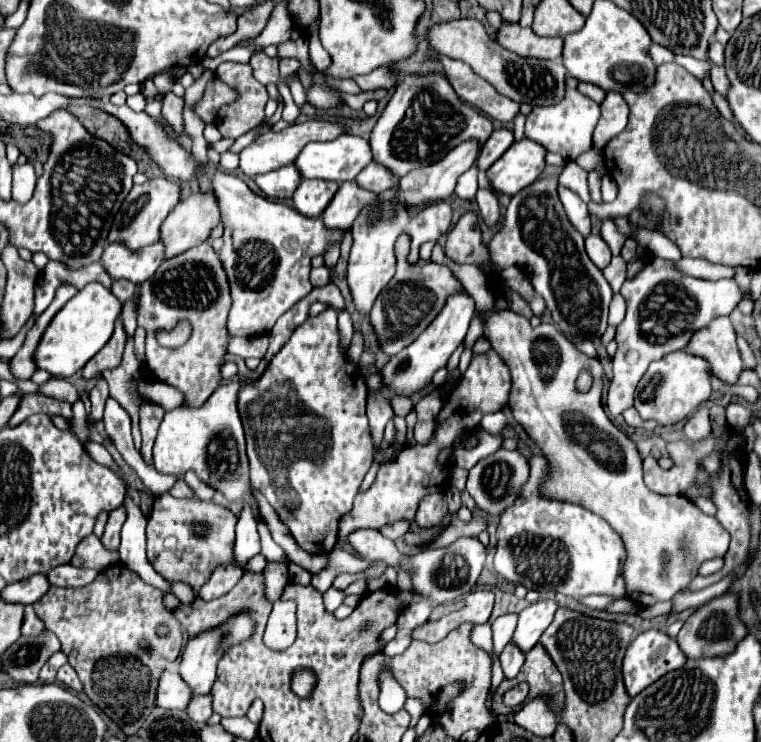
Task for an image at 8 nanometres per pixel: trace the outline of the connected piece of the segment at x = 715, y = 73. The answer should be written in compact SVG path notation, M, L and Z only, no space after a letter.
M708 58L707 61L711 65L710 77L714 89L726 98L730 83L727 79L725 68L723 66L716 65L710 58Z

